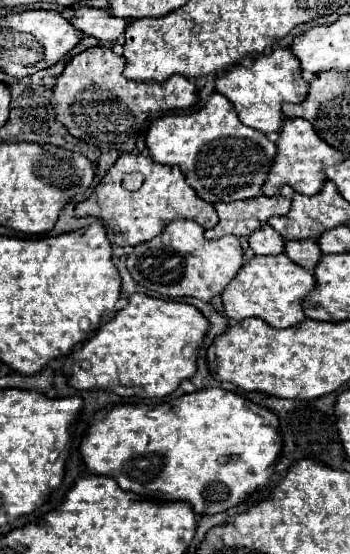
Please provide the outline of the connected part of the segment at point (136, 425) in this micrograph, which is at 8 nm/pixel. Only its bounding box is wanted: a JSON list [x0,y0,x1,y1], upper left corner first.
[81,387,283,515]

